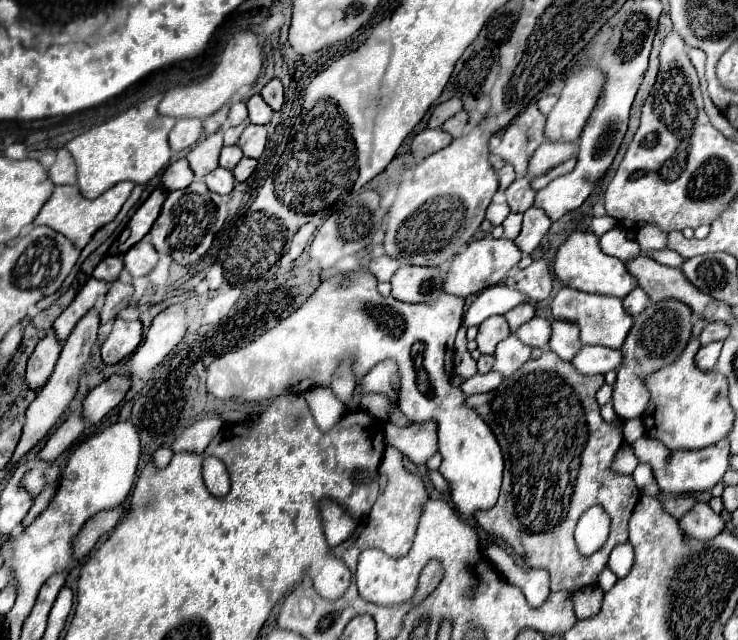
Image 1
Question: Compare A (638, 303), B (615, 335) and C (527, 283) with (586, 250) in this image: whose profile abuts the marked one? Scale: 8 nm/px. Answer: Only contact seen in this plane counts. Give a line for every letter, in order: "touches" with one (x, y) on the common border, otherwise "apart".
A: touches (630, 291)
B: touches (592, 293)
C: touches (552, 269)

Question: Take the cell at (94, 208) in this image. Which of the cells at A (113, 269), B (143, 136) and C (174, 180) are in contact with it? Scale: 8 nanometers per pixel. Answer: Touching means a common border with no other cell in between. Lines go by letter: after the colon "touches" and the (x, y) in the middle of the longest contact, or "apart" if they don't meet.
A: apart
B: touches (104, 191)
C: apart

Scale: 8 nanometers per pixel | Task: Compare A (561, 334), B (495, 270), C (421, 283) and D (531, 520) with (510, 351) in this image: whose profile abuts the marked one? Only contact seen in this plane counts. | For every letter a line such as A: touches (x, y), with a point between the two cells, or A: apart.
A: apart
B: apart
C: apart
D: touches (517, 370)

